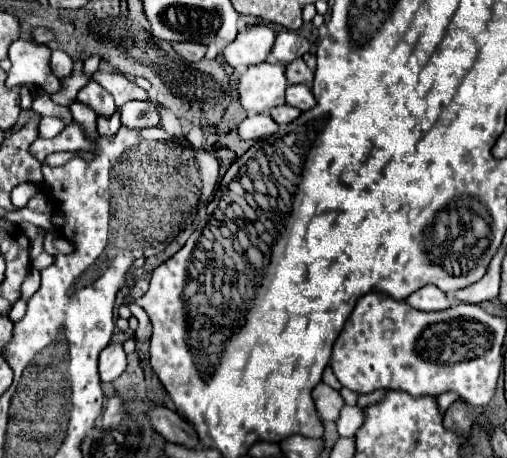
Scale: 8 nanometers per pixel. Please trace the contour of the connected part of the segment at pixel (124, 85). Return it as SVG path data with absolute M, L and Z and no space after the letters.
M95 72L93 78L107 92L113 94L117 108L121 108L123 104L127 104L131 100L149 100L149 94L145 90L141 90L135 82L131 82L127 76L119 74L119 72Z

